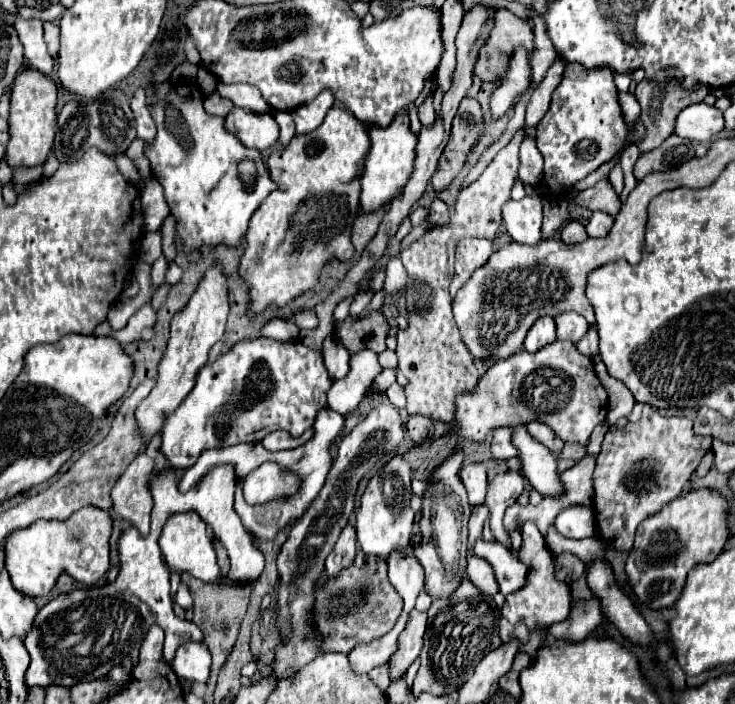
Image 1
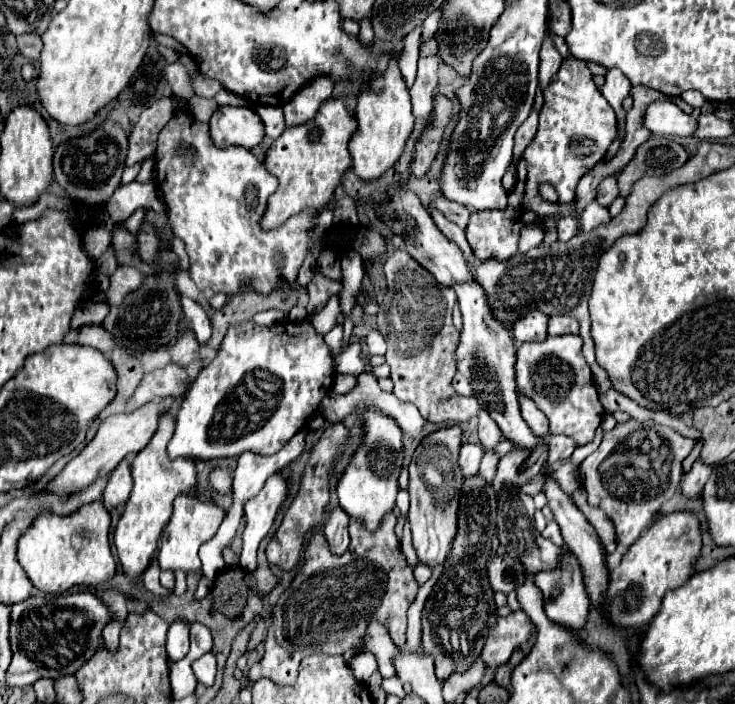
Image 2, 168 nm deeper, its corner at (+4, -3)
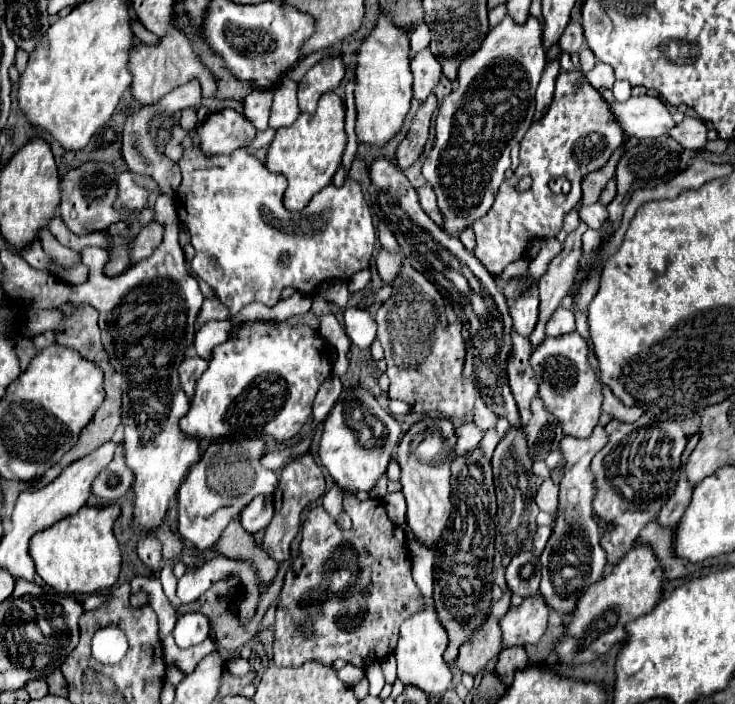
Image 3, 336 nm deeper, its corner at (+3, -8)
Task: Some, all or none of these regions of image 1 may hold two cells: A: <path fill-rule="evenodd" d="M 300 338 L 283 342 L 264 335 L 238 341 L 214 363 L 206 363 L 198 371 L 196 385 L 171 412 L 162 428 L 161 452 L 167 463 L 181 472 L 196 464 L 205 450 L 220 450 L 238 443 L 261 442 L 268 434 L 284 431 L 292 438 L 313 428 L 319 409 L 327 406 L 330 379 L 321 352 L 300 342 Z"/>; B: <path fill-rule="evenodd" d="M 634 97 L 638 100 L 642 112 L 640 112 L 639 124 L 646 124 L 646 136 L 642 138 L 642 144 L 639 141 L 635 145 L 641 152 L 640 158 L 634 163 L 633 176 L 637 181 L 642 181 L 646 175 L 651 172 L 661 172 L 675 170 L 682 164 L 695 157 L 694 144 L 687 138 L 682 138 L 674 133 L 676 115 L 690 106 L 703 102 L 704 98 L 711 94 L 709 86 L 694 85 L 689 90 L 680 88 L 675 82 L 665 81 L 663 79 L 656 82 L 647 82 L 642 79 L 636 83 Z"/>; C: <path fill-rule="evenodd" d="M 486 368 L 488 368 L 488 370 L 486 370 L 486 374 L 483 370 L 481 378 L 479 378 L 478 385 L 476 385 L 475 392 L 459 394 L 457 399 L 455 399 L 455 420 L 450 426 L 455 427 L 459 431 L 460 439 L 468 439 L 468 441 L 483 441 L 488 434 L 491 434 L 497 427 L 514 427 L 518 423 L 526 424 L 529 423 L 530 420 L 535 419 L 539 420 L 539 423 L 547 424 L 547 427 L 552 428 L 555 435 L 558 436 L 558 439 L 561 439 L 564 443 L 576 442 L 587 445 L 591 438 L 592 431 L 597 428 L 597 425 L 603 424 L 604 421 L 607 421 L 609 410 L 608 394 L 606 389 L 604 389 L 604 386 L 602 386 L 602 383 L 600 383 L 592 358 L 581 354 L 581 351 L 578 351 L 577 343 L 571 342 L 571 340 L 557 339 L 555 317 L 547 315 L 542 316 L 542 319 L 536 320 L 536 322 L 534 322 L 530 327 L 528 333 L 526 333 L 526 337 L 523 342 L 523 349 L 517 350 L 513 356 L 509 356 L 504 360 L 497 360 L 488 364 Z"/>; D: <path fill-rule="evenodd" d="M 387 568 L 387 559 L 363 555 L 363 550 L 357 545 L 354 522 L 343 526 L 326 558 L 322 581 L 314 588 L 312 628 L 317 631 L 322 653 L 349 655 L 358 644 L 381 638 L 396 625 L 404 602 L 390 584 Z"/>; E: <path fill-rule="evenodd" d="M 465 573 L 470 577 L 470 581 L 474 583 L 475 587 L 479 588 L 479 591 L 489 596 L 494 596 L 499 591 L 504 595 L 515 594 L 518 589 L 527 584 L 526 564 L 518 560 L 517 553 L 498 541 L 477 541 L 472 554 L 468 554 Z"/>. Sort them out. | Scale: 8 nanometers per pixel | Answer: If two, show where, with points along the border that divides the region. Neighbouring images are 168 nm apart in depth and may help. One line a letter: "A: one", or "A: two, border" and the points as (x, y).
A: one
B: two, border (672, 134), (670, 133), (655, 147), (641, 153)
C: two, border (557, 339), (533, 352), (525, 348), (523, 349)
D: two, border (359, 549), (354, 554), (349, 566), (342, 569), (334, 577), (324, 576)
E: two, border (472, 554), (484, 558), (490, 564), (499, 590)

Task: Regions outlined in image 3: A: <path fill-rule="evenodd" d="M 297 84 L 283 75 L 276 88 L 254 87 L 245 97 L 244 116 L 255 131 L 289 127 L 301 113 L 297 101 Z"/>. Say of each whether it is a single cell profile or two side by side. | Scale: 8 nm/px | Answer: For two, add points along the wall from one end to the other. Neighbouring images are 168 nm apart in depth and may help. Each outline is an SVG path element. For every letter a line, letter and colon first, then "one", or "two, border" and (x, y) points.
A: two, border (274, 89), (267, 120), (268, 126)

